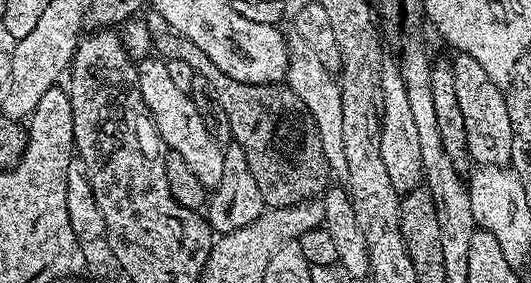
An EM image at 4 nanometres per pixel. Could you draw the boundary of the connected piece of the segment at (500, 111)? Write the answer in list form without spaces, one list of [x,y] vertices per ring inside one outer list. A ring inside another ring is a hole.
[[[462,54],[451,60],[451,69],[457,89],[457,106],[465,118],[465,139],[469,141],[469,154],[476,165],[501,168],[510,165],[513,154],[513,126],[509,122],[507,97],[504,89],[485,74],[477,58]]]

